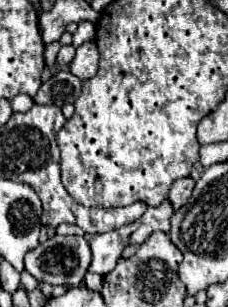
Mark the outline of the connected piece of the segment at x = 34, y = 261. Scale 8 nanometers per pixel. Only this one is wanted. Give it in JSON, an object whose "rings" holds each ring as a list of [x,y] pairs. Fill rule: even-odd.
{"rings":[[[55,234],[47,242],[39,244],[35,250],[27,252],[25,258],[25,270],[35,278],[43,280],[47,284],[63,284],[69,288],[77,288],[83,284],[83,278],[87,274],[87,268],[91,264],[91,248],[83,236],[59,236]]]}

